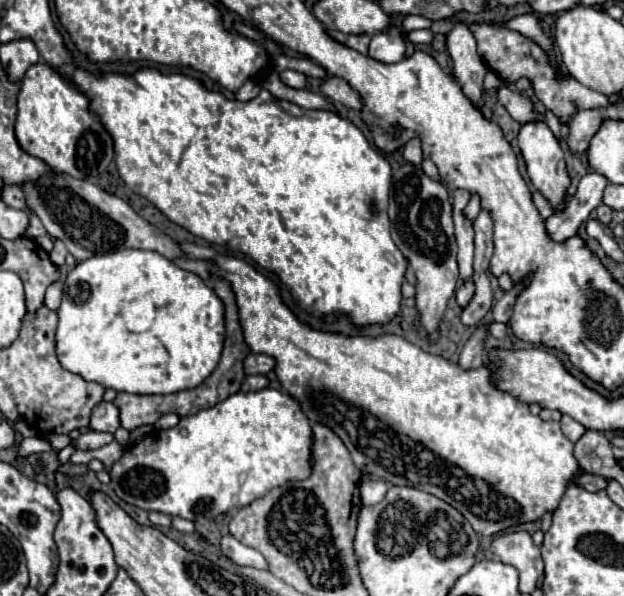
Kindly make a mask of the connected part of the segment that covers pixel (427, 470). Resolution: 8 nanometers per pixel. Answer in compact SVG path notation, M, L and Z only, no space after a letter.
M181 244L181 248L187 258L213 260L213 274L231 282L249 348L277 360L275 374L283 390L299 400L311 424L323 422L337 432L337 436L347 444L347 450L359 470L383 478L389 484L417 488L445 500L455 506L481 536L493 536L515 526L515 522L541 520L545 510L553 512L559 506L565 488L577 478L579 464L573 456L573 442L563 436L559 422L545 422L539 416L533 416L529 412L529 404L497 390L485 366L477 370L463 370L459 364L451 364L441 356L423 352L419 346L397 334L343 336L313 330L283 302L279 286L257 272L251 264L239 258L219 256L205 246Z

